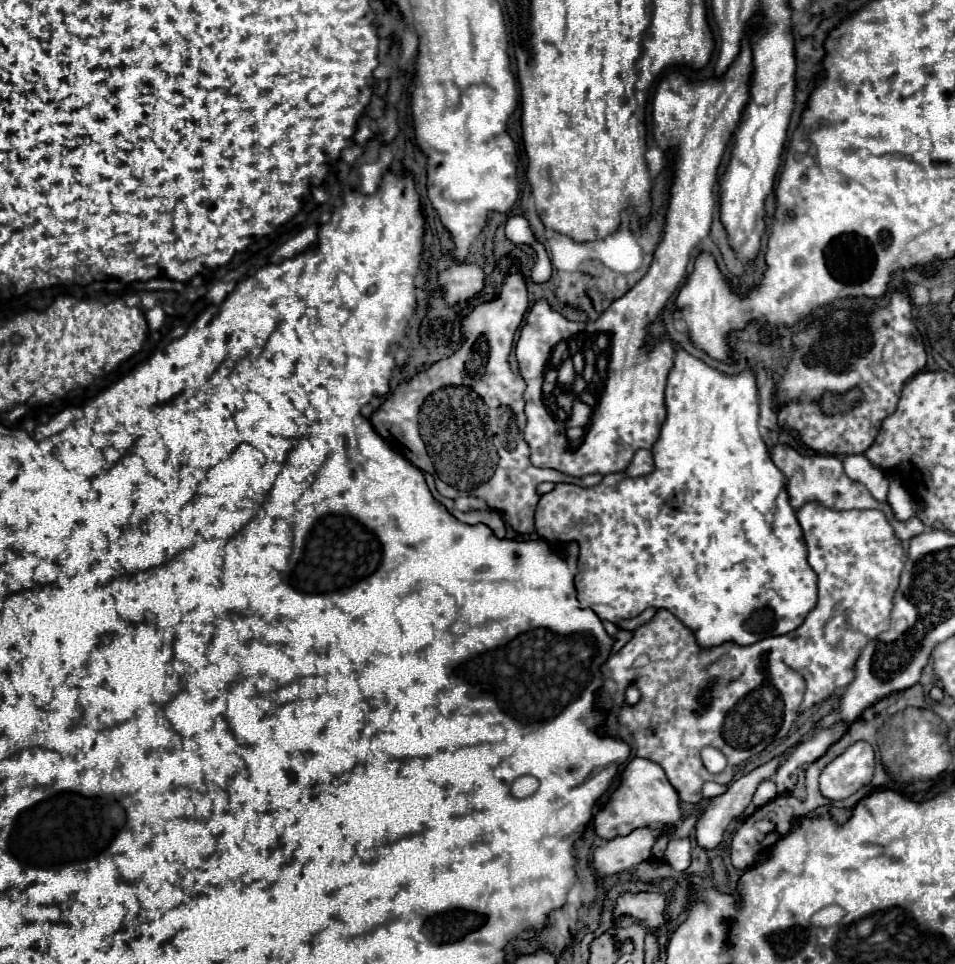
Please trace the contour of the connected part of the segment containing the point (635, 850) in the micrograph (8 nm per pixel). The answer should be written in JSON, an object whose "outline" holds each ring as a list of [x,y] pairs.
{"outline":[[[638,827],[628,835],[614,837],[594,851],[592,867],[600,877],[616,875],[650,859],[650,849],[662,829]]]}

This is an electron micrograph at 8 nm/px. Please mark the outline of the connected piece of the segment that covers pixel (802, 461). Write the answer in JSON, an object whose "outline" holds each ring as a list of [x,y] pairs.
{"outline":[[[774,445],[770,455],[772,455],[772,461],[776,463],[776,467],[788,479],[786,491],[788,491],[792,509],[800,509],[806,501],[818,501],[830,509],[880,509],[886,513],[886,517],[888,517],[890,525],[894,527],[894,533],[900,541],[908,541],[908,539],[924,533],[924,523],[920,519],[916,519],[916,517],[912,517],[908,521],[896,519],[894,511],[888,503],[876,501],[862,483],[846,477],[844,469],[842,469],[842,461],[838,457],[834,457],[834,455],[800,455],[790,445]]]}

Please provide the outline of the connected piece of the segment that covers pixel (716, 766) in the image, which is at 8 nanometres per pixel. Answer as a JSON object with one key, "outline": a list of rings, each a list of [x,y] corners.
{"outline":[[[704,747],[702,749],[702,761],[704,761],[704,767],[710,773],[722,773],[724,767],[726,767],[726,757],[722,755],[722,751],[718,751],[714,747]]]}

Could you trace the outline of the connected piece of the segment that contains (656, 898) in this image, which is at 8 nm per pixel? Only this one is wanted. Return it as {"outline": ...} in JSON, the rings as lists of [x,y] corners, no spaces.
{"outline":[[[624,893],[618,897],[616,909],[614,909],[614,919],[620,923],[622,917],[636,917],[646,921],[652,927],[664,927],[666,911],[666,899],[658,893],[638,893],[630,895]]]}

